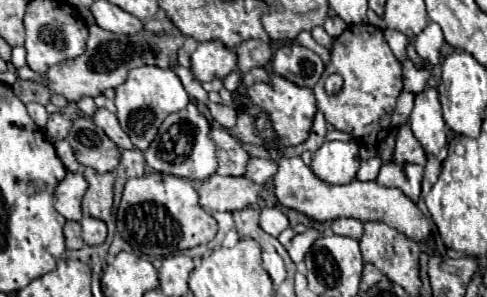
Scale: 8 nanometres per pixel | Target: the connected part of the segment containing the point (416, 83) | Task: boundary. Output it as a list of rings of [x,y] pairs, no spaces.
[[[406,59],[402,63],[404,67],[404,89],[410,93],[420,93],[428,87],[428,79],[430,79],[430,63],[426,61],[424,67],[416,67],[410,59]]]

